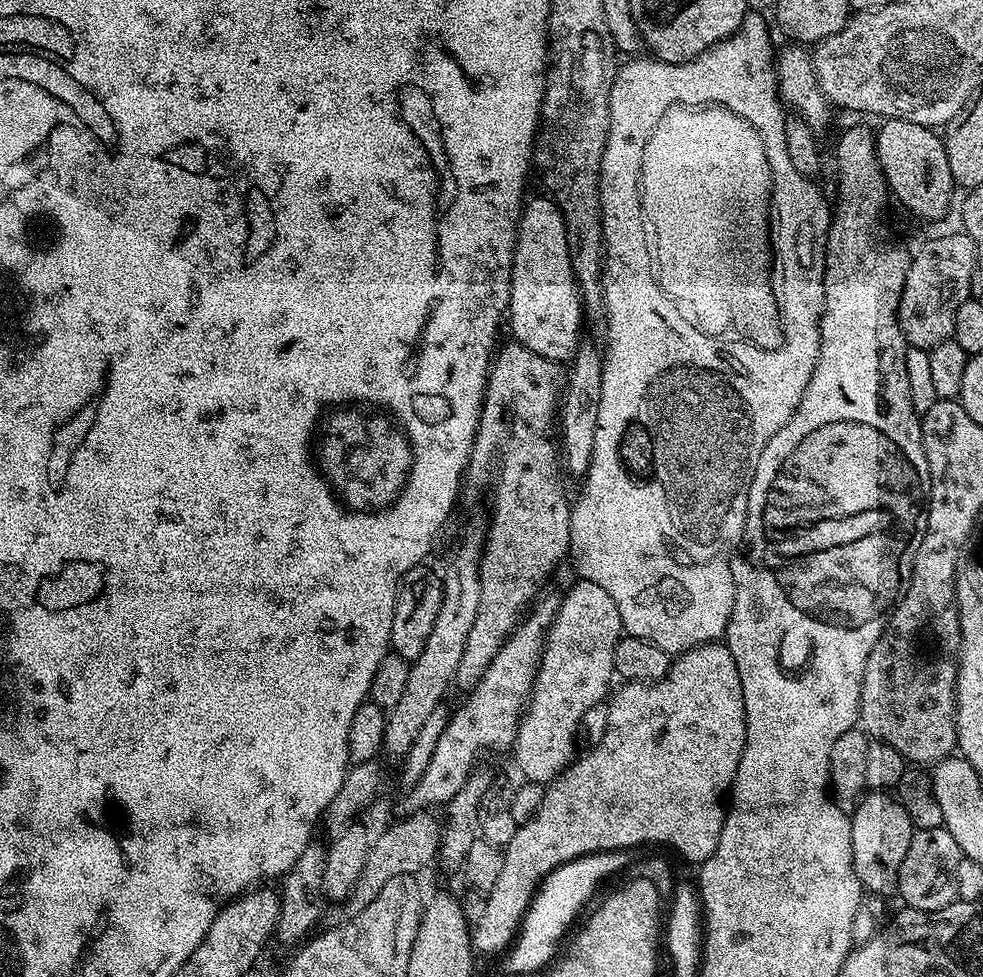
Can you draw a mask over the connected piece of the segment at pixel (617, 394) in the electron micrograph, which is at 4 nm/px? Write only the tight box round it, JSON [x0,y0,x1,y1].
[570,15,834,654]

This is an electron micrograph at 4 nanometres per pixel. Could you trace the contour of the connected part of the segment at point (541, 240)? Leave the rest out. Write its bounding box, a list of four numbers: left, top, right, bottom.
[506,194,583,362]

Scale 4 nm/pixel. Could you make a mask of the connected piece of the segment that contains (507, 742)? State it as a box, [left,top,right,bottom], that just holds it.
[403,595,560,813]

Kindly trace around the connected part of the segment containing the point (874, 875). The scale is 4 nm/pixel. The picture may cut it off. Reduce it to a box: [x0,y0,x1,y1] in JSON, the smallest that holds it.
[850,790,913,896]

